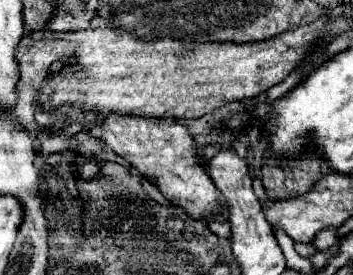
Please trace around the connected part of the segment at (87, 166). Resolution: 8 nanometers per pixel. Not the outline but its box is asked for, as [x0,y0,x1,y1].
[76,159,98,181]

